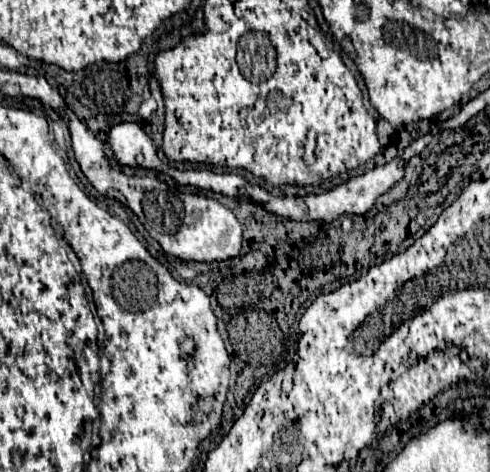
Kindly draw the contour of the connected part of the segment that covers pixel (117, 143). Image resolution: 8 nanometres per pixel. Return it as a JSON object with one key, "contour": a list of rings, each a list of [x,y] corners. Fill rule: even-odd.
{"contour":[[[138,123],[114,125],[110,129],[110,145],[122,165],[164,171],[164,163],[160,161],[152,139],[146,135],[146,131]],[[138,153],[144,155],[142,165],[136,161]]]}

